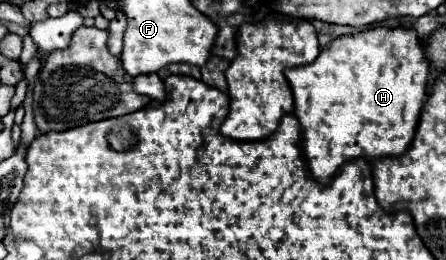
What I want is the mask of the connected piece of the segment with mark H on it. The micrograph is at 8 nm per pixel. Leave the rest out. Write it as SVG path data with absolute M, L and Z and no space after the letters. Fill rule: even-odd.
M370 28L364 32L334 38L312 64L284 70L294 94L294 116L302 126L302 150L312 176L328 184L336 170L352 160L376 156L400 156L412 142L418 116L426 96L430 64L414 30L406 28Z

